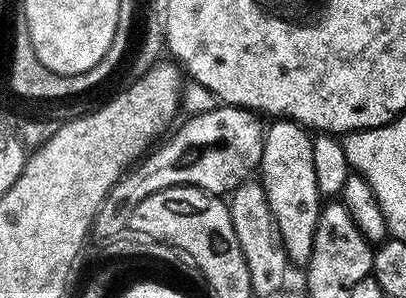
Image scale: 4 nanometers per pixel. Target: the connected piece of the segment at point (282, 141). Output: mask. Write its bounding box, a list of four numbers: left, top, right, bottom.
[259,121,323,265]

